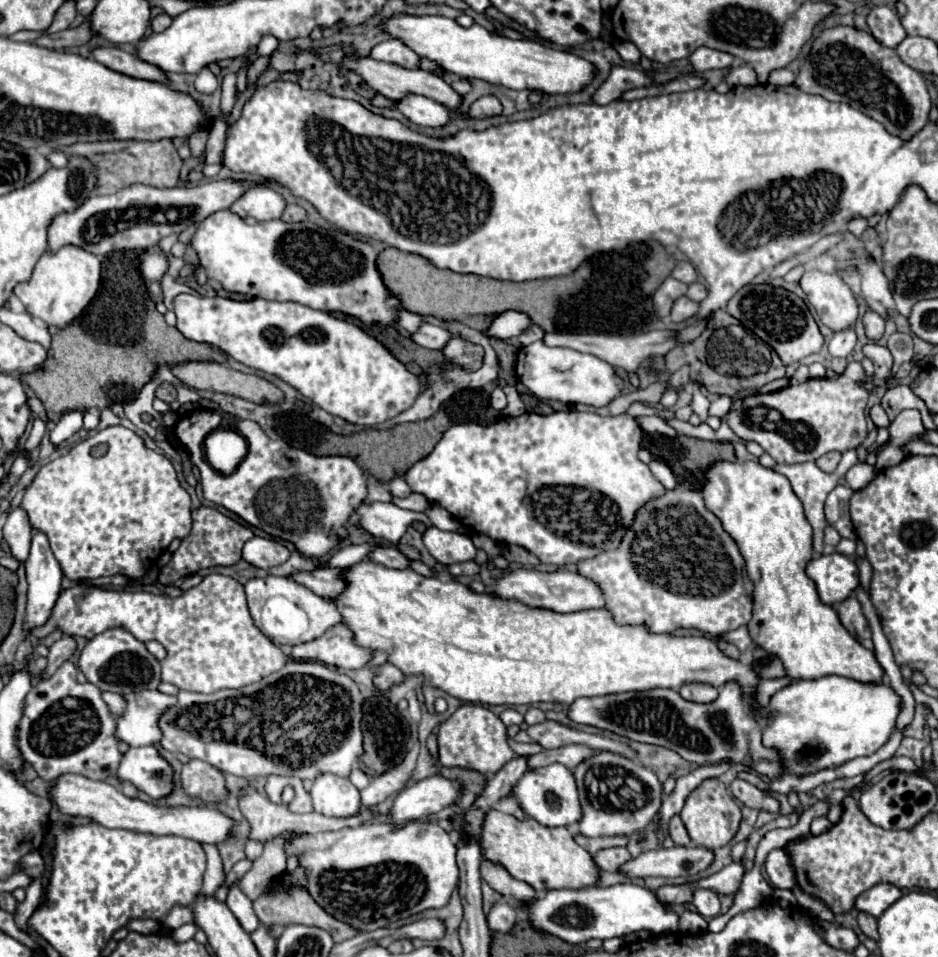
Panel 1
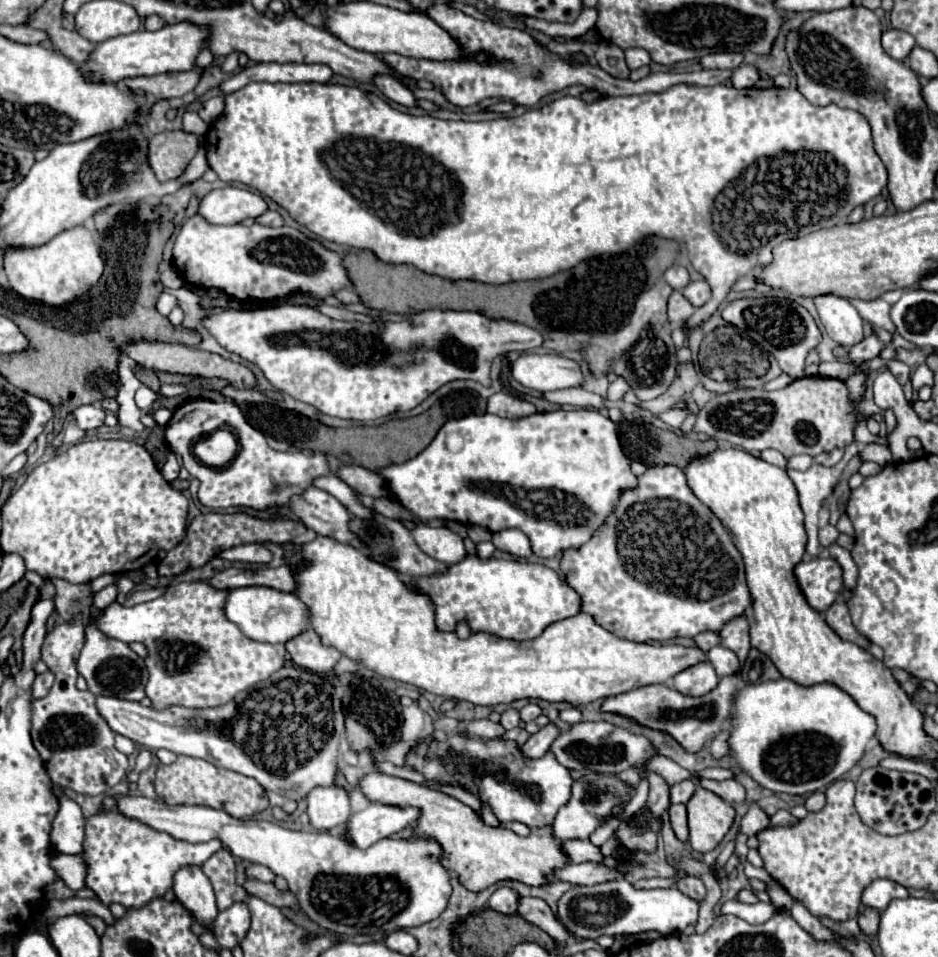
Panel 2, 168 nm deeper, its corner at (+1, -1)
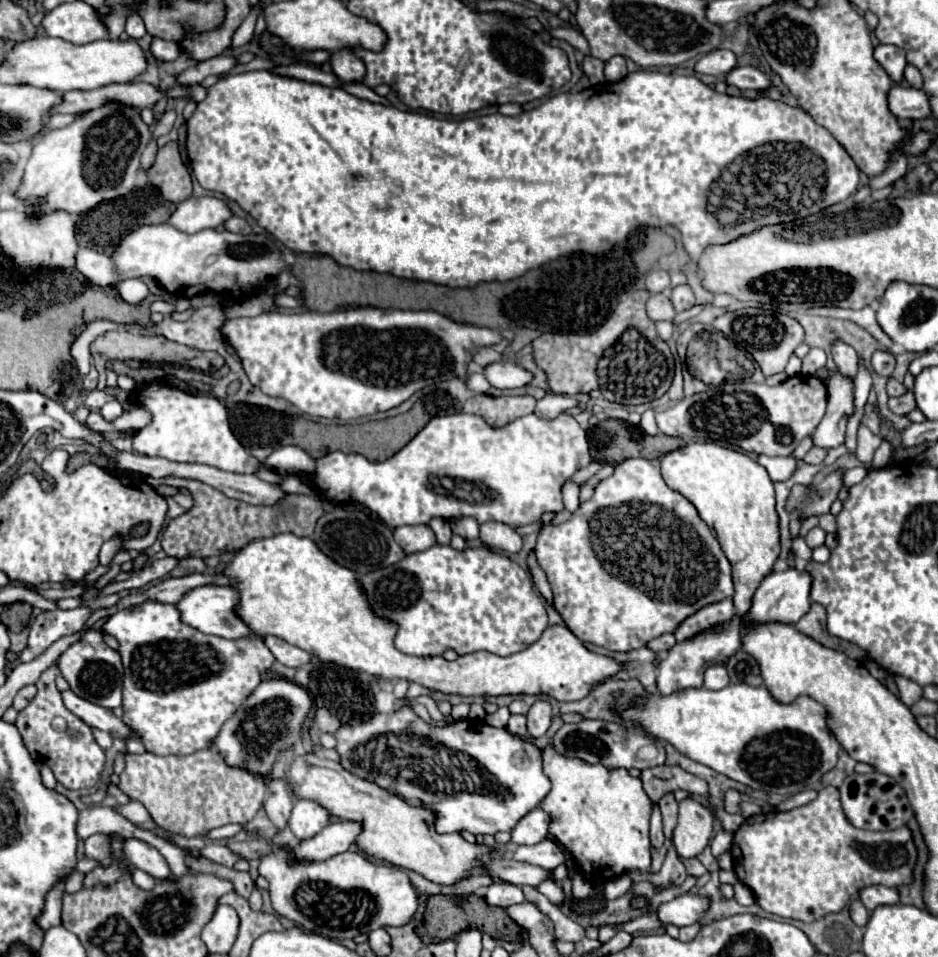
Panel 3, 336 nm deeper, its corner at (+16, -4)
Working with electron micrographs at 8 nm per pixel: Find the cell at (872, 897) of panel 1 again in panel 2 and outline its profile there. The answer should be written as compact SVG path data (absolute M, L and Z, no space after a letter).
M879 879L879 881L873 881L865 891L863 891L863 905L867 907L873 907L873 909L879 909L883 911L891 899L905 899L909 897L909 891L895 883L895 881L887 881L887 879Z

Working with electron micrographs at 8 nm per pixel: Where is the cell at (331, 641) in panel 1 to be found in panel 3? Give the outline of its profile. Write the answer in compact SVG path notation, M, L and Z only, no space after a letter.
M266 636L264 638L264 644L270 648L270 652L274 654L274 658L278 662L282 662L284 666L290 666L290 668L300 668L304 664L310 662L310 654L300 650L298 646L292 646L288 644L286 640L278 638L278 636Z

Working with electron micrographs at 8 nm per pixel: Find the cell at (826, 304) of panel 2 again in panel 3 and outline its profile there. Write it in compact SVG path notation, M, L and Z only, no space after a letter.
M836 338L832 342L832 358L834 358L838 370L844 376L848 376L848 378L856 376L856 372L858 372L858 354L850 344L846 344L844 340Z

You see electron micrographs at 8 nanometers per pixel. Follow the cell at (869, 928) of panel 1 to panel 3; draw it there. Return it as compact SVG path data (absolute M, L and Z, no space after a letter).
M854 900L850 904L850 918L854 920L856 926L860 926L860 928L866 926L866 922L868 922L868 910L864 908L864 904L860 900Z

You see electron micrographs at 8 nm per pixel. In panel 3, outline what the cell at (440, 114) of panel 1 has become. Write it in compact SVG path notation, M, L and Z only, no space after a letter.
M338 50L332 54L332 70L344 82L362 82L366 76L366 66L362 58L358 58L350 50Z

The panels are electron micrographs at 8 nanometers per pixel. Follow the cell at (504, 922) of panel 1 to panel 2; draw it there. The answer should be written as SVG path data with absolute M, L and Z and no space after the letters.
M499 887L491 897L489 897L489 907L505 913L505 915L513 915L517 913L517 905L519 905L519 893L511 887Z

